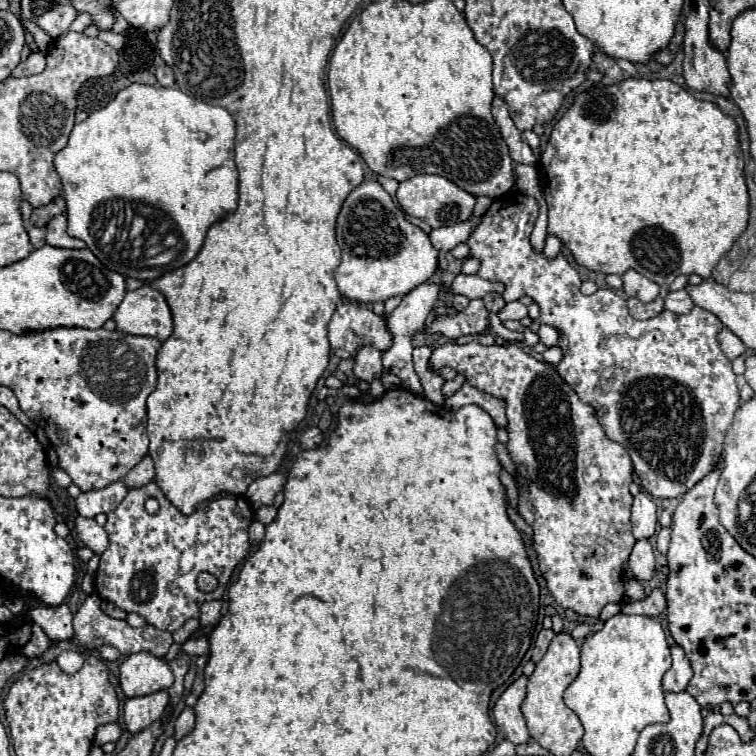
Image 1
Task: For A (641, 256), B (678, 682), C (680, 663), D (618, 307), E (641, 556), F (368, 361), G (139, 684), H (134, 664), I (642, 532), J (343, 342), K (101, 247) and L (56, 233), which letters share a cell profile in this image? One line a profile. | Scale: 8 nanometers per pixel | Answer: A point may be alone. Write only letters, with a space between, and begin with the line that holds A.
A
B C
D
E
F
G H
I
J
K
L

